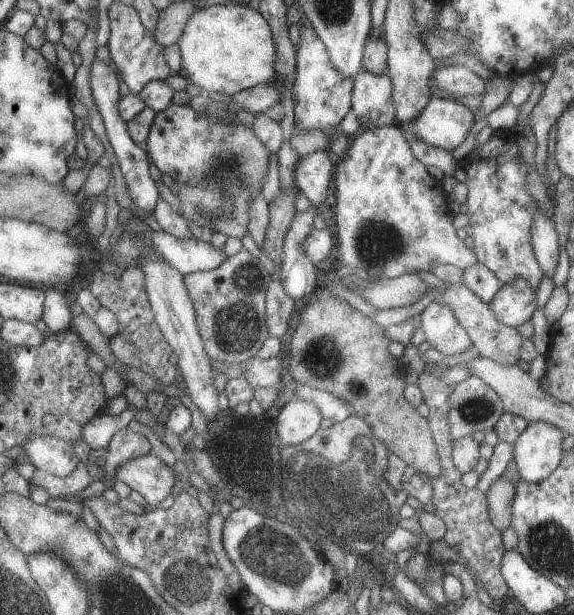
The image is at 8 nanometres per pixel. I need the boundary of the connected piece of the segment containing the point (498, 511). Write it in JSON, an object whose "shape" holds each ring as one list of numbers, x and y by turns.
{"shape":[[502,475,494,479,485,492,489,517,494,528,500,532,509,527,514,493,515,487,512,482]]}

